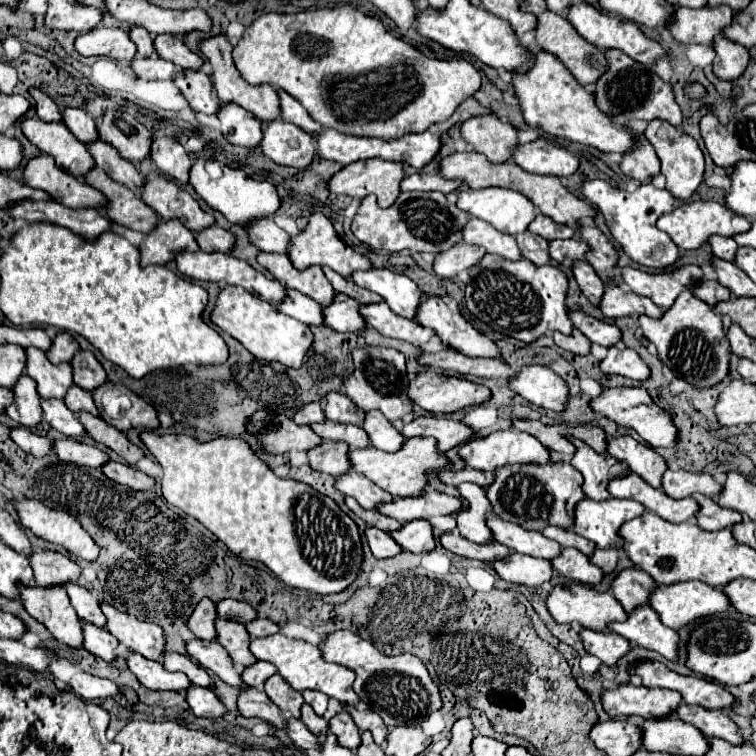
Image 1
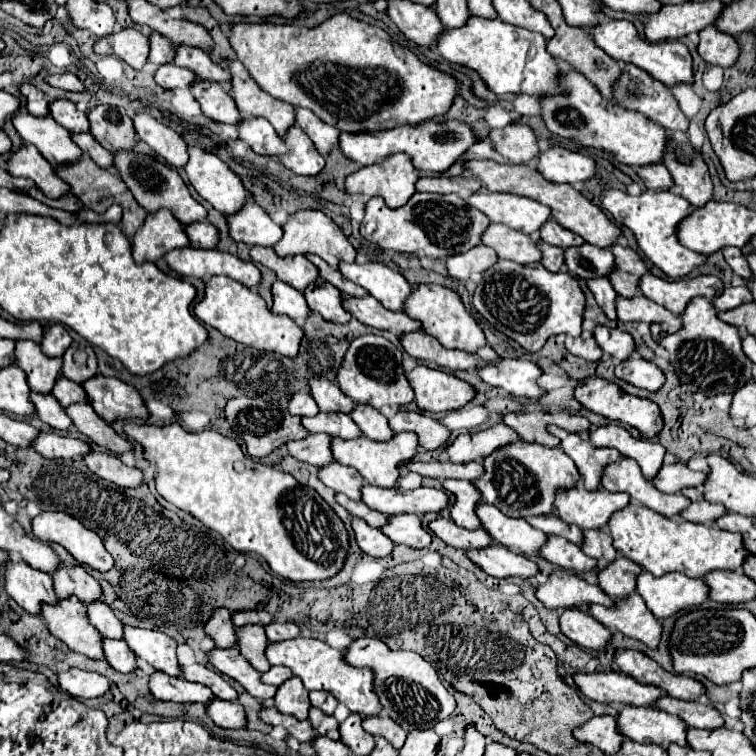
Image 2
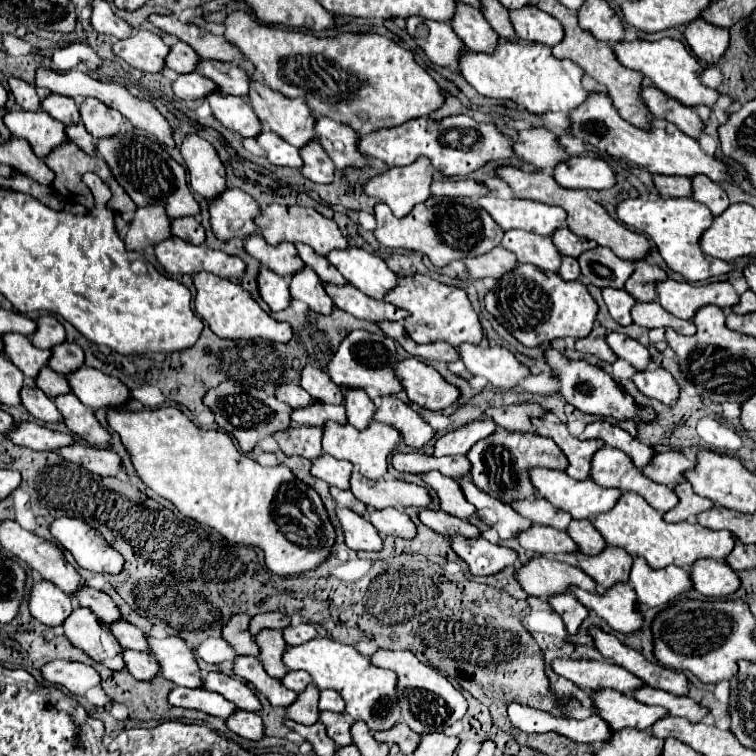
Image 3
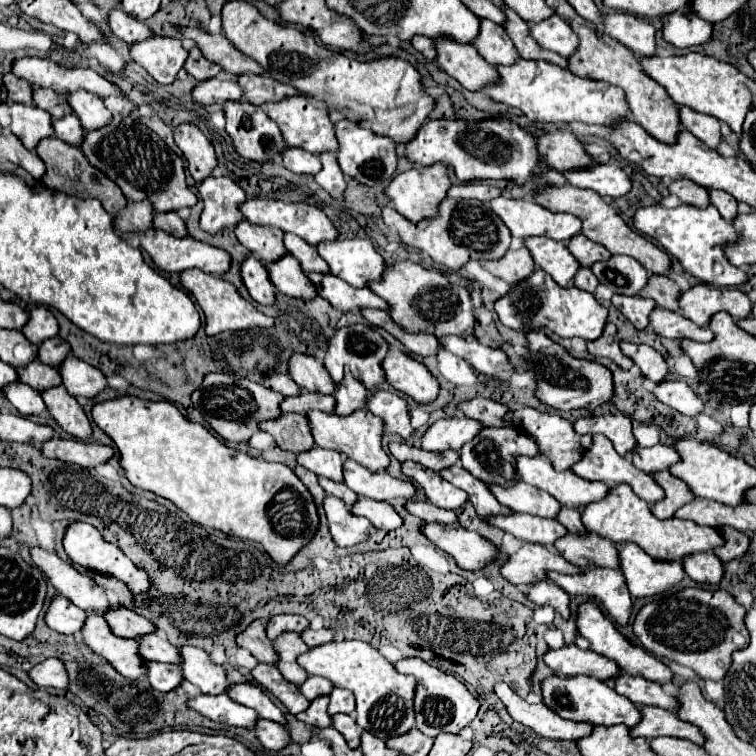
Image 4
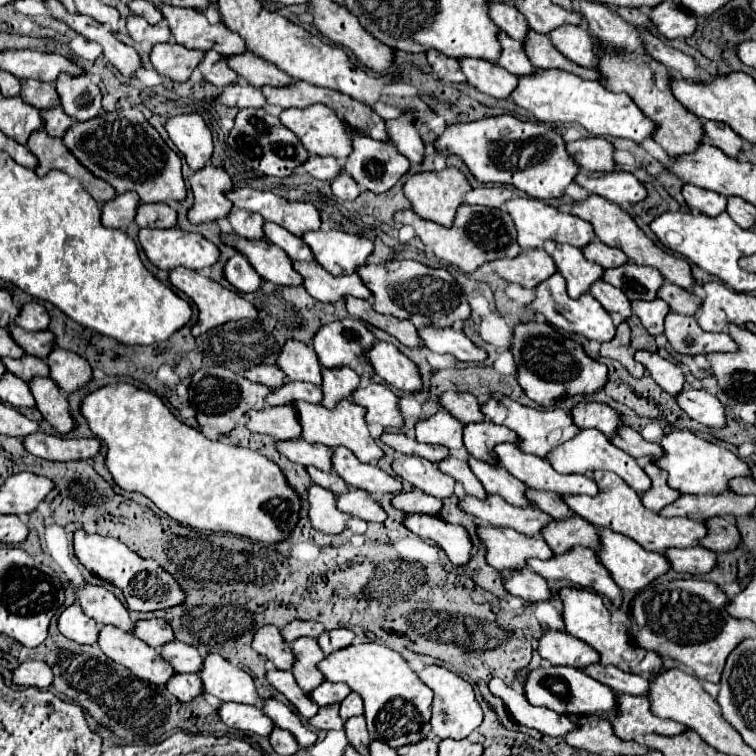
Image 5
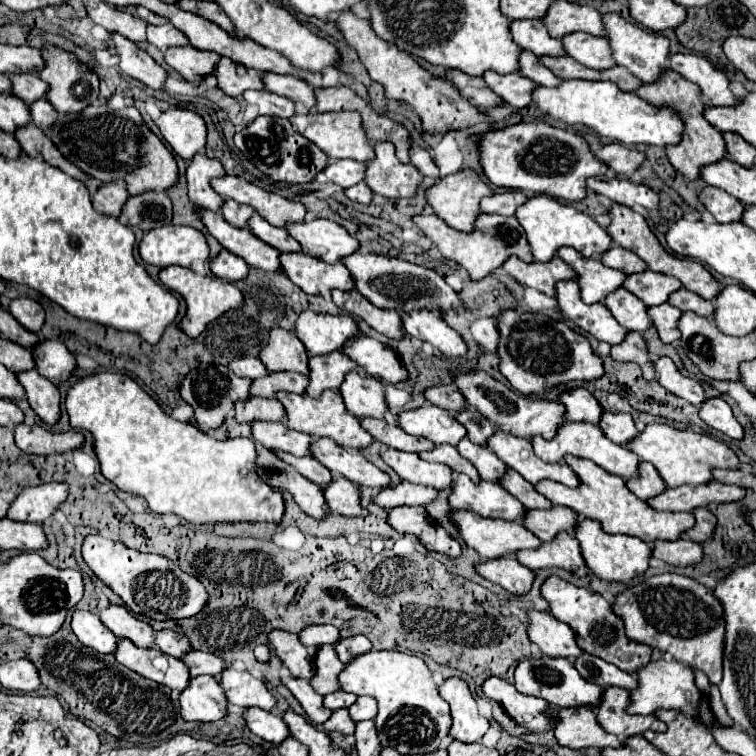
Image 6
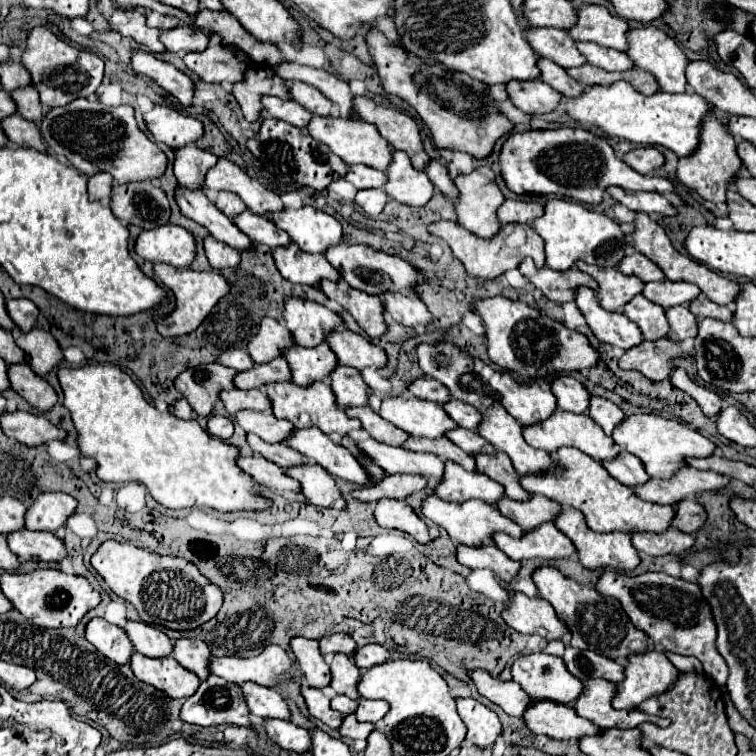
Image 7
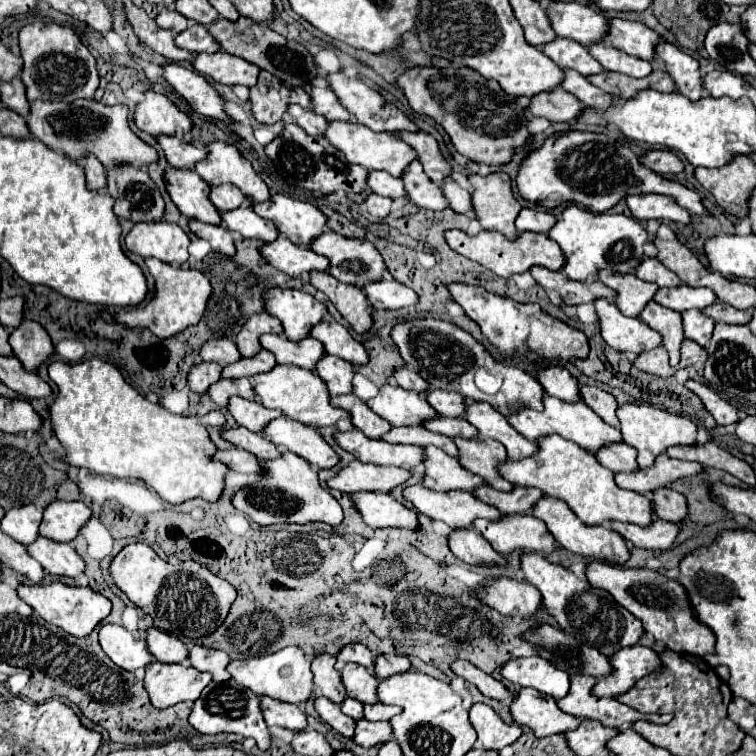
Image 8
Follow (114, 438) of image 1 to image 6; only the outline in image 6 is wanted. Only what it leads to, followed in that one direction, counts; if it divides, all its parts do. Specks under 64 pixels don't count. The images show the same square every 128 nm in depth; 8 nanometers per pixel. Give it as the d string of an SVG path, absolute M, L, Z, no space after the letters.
M38 370L18 374L20 384L26 390L26 400L32 410L48 424L56 426L60 420L60 392L58 388L44 378Z

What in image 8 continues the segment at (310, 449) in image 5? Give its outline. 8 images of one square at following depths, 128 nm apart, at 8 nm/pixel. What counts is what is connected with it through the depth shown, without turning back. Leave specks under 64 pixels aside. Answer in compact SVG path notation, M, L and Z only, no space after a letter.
M238 396L230 398L228 412L234 416L234 420L236 420L240 426L244 426L244 428L248 428L248 430L252 430L252 432L258 432L258 434L260 434L274 418L280 418L280 416L282 416L282 412L278 412L278 410L266 410L266 408L262 406L262 402L258 402L258 400L250 402L250 400L244 400L244 398L238 398Z

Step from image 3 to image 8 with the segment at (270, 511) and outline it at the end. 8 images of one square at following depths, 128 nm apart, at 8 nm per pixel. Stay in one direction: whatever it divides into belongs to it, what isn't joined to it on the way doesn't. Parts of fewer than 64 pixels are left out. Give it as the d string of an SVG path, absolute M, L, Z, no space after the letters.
M92 358L80 364L54 362L50 364L48 374L52 382L58 386L58 396L50 406L52 428L56 438L62 442L66 450L64 460L70 466L86 468L88 472L98 476L140 478L148 486L152 486L162 500L170 504L182 504L194 498L218 502L222 498L228 466L214 460L216 446L210 440L206 426L202 426L198 418L176 416L166 408L162 408L160 404L148 402L124 380L118 368L100 358Z

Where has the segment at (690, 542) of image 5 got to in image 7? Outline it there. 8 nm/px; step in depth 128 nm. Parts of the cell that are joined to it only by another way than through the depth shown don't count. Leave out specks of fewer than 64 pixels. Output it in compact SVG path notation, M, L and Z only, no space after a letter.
M562 448L554 454L558 464L564 470L556 470L550 474L540 476L522 476L520 484L530 494L542 494L564 508L576 508L584 514L586 524L594 532L664 532L670 528L672 520L676 518L676 510L672 506L660 506L642 502L630 488L622 486L618 480L610 478L606 468L594 458L582 454L574 448Z

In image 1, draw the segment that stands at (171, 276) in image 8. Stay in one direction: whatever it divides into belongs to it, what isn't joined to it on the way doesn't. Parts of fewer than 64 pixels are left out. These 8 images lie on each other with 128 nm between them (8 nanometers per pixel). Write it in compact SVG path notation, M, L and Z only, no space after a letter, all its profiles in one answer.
M240 286L222 288L216 308L212 312L212 322L218 328L222 328L226 334L236 338L248 352L254 354L254 358L266 360L266 362L280 362L288 368L302 366L302 360L314 340L306 324L278 312L276 306L260 300L258 296L242 290Z

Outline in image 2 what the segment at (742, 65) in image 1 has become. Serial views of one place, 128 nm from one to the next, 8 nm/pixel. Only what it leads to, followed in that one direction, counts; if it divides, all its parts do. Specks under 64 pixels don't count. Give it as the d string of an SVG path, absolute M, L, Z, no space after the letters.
M708 26L706 30L700 32L700 44L698 44L698 54L714 66L720 68L732 68L738 60L738 42L714 26Z

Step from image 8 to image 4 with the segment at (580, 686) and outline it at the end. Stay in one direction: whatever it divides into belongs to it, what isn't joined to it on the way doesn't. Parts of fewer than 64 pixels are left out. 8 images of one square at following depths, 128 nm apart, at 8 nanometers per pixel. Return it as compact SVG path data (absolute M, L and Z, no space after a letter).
M642 706L642 722L630 730L634 736L646 736L646 738L658 738L658 736L674 736L674 738L684 738L690 740L698 746L704 746L706 738L702 730L690 722L684 722L678 718L676 712L662 710L662 708L652 708L652 706Z

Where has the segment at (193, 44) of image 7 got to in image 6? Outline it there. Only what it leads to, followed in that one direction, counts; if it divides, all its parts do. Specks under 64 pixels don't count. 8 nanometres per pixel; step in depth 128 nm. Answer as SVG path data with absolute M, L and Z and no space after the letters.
M170 22L166 26L152 26L152 24L148 24L146 26L146 40L150 44L154 44L162 52L166 48L170 48L170 46L186 46L188 44L186 36L180 30L176 30Z

